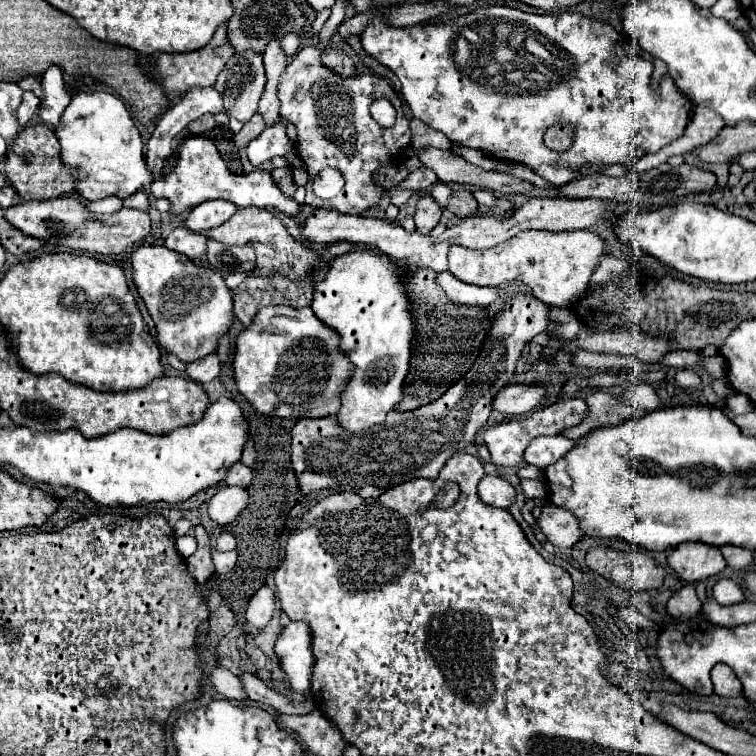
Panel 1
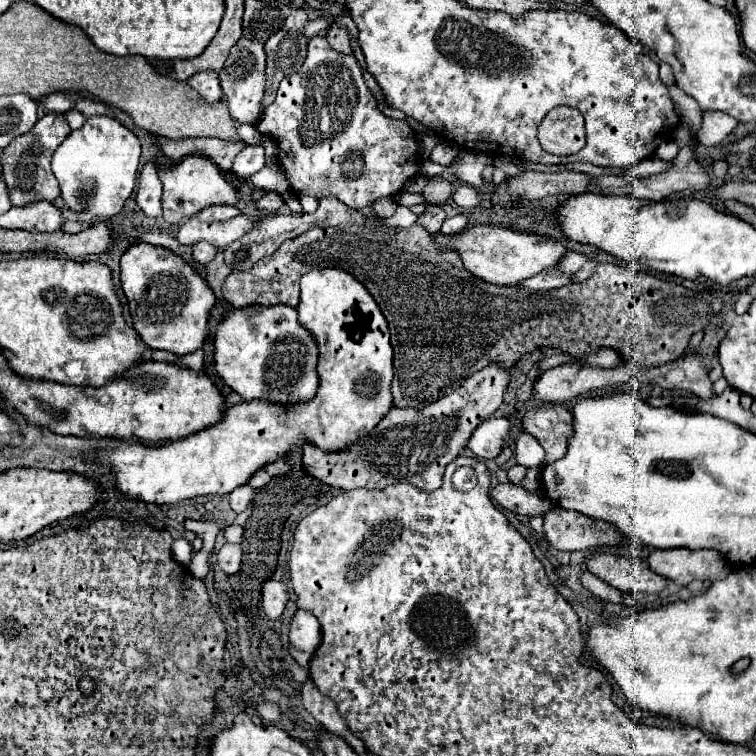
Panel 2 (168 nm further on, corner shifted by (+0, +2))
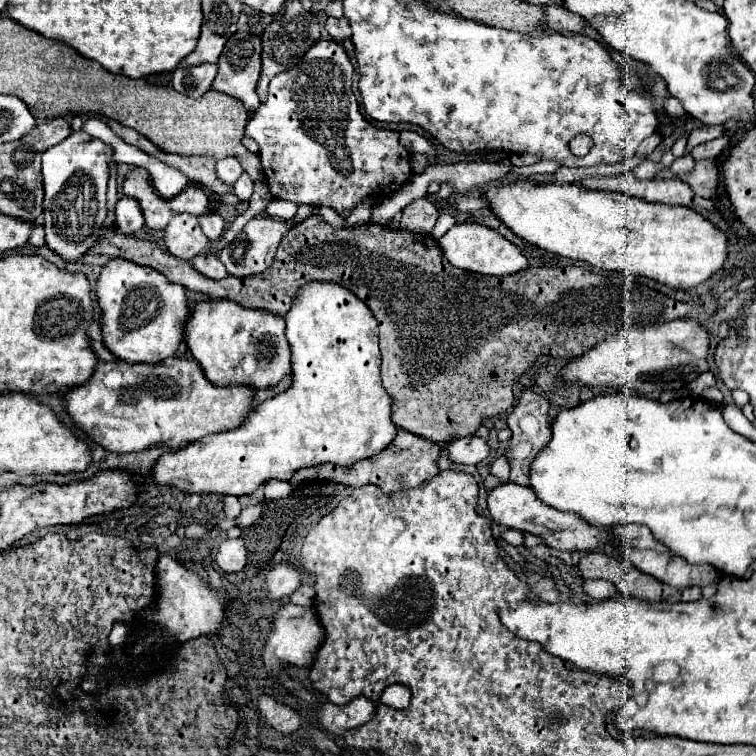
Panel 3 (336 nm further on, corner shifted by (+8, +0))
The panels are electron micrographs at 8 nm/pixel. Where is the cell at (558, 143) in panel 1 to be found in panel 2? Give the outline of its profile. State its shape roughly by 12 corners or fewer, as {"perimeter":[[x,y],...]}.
{"perimeter":[[553,108],[539,126],[551,154],[585,146],[579,110]]}

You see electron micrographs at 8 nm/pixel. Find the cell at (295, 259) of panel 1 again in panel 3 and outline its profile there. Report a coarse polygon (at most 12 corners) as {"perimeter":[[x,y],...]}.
{"perimeter":[[177,214],[167,224],[167,252],[191,260],[213,246],[197,218]]}

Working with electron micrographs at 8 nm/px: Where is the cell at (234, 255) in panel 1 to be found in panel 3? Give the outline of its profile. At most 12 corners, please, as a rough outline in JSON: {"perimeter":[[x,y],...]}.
{"perimeter":[[259,216],[219,252],[231,276],[263,272],[291,222]]}

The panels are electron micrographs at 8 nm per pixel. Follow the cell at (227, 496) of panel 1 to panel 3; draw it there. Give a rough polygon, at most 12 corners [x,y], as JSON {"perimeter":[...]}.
{"perimeter":[[225,496],[225,518],[237,518],[241,502],[237,496]]}

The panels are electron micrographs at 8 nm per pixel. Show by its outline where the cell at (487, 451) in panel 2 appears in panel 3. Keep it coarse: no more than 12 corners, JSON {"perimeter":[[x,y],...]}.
{"perimeter":[[463,436],[447,444],[457,464],[479,464],[489,444],[479,436]]}

